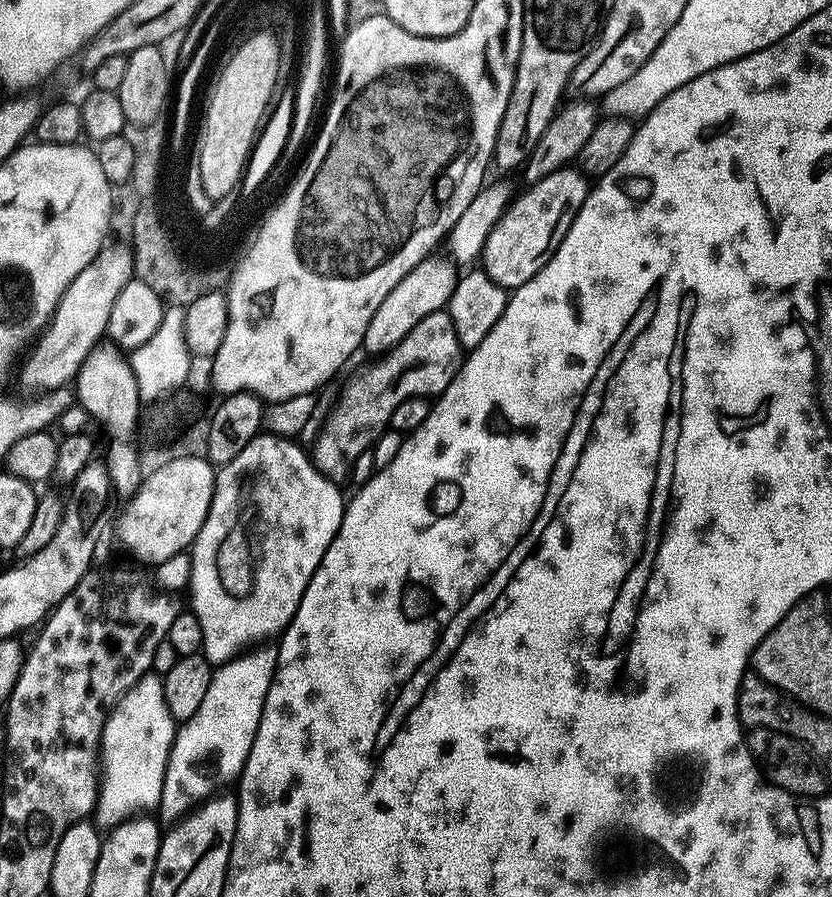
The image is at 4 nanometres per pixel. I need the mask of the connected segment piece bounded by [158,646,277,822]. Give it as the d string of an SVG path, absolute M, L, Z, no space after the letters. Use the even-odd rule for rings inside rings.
M268 646L257 647L252 650L257 652L249 651L219 665L213 671L210 687L194 718L177 727L158 805L161 821L176 822L188 816L197 806L215 797L223 784L231 780L233 783L239 777L256 737L264 699L276 672L277 649L264 647Z

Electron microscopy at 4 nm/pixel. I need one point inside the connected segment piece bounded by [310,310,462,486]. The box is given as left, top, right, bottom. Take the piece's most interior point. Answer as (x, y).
(425, 362)

